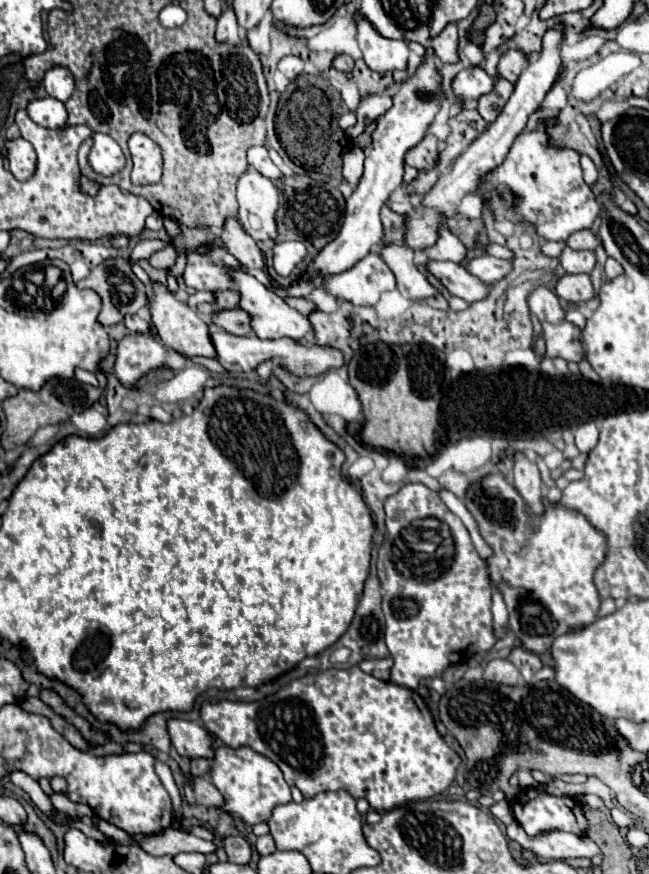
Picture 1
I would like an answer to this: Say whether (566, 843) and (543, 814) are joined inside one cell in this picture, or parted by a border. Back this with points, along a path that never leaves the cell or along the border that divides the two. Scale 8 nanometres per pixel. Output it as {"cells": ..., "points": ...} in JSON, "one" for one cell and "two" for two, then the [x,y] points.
{"cells":"two","points":[[515,821],[520,824],[520,827],[524,828],[528,835],[539,835],[539,832],[551,830],[570,832],[579,836],[586,835]]}

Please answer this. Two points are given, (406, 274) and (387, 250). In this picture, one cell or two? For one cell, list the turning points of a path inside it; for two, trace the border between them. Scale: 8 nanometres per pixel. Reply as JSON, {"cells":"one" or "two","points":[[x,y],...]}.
{"cells":"one","points":[[399,262]]}

